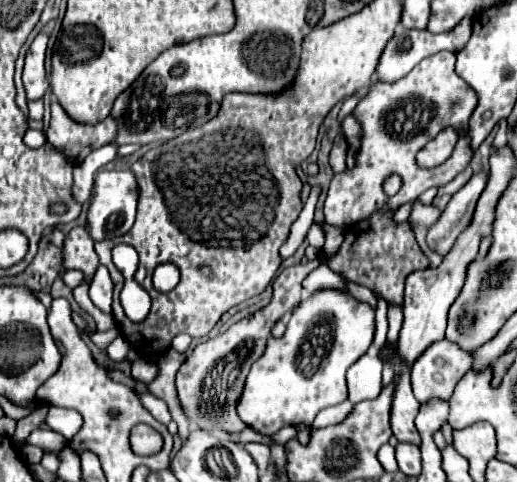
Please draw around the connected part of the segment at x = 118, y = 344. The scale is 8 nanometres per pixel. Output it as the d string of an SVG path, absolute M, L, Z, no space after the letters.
M117 336L107 350L115 350L115 362L125 362L127 360L127 352L129 352L129 342L123 340L121 336Z

